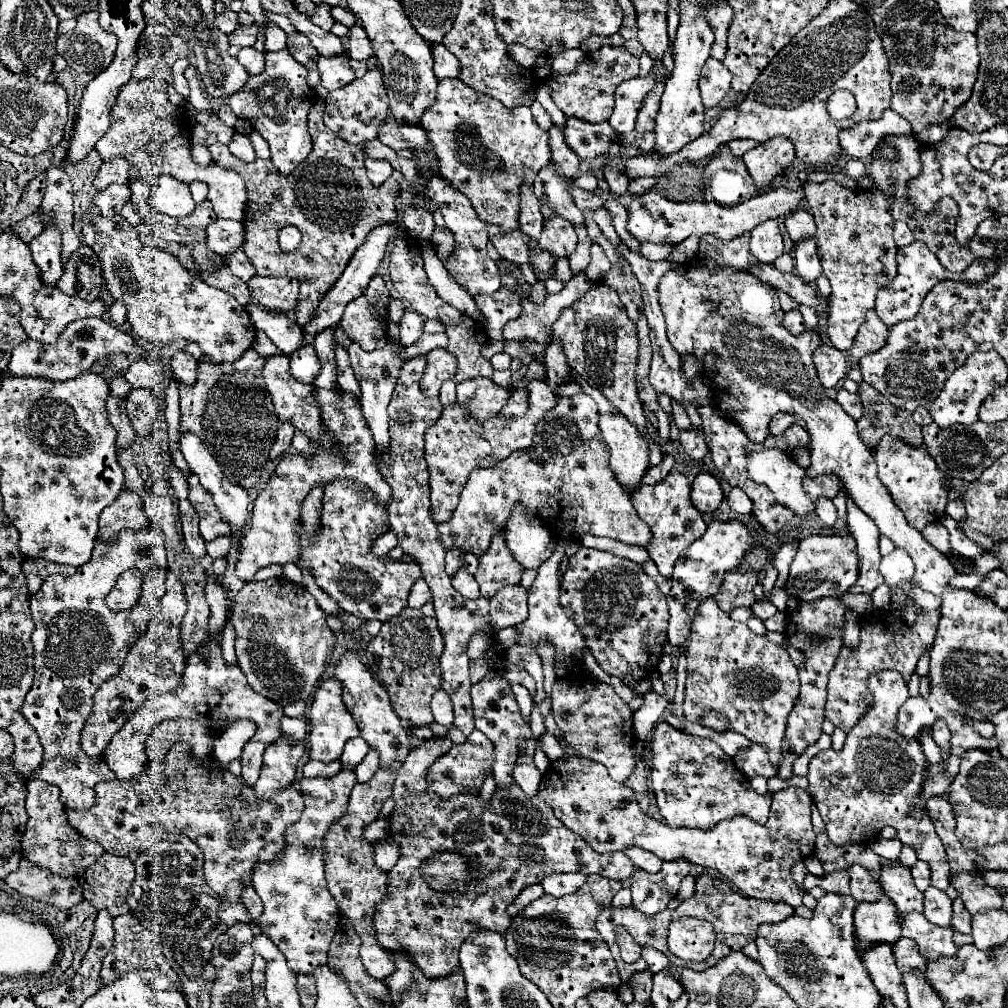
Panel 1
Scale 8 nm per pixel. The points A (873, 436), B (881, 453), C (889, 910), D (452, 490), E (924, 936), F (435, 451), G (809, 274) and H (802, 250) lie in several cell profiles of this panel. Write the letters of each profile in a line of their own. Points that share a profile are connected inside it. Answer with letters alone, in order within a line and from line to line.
A
B
C
D F
E
G H

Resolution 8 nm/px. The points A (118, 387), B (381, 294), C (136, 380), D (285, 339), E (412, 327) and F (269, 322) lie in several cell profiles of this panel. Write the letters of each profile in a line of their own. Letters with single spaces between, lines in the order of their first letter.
A
B
C
D F
E

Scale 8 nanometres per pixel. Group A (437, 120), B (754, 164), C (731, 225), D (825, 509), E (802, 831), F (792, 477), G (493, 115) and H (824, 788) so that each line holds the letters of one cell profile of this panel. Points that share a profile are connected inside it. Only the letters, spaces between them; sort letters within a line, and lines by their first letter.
A G
B
C
D
E
F
H

